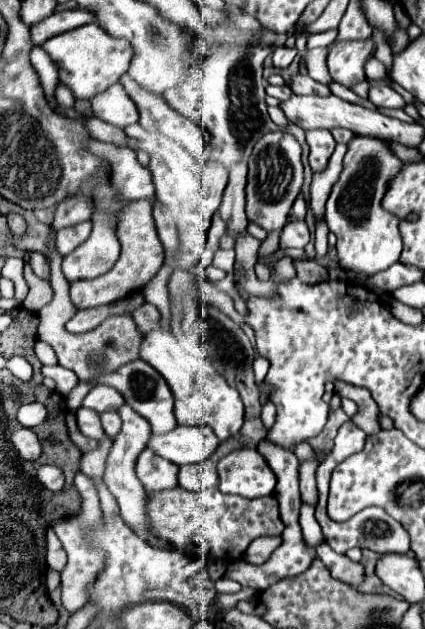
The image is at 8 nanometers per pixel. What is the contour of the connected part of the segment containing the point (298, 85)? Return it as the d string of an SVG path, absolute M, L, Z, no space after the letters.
M300 72L290 78L288 86L290 86L290 90L292 90L294 94L304 94L304 96L308 96L308 94L314 94L314 96L328 96L328 94L330 94L330 90L328 90L324 84L312 80L310 76L300 74Z

